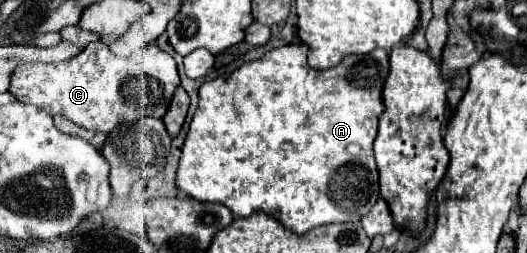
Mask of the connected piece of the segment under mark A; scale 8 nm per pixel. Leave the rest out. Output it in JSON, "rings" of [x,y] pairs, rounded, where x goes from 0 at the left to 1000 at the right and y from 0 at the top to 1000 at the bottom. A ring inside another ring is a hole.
{"rings":[[[543,174],[531,190],[520,190],[505,206],[493,237],[471,245],[440,285],[440,300],[421,300],[402,324],[387,324],[380,340],[380,419],[361,482],[361,514],[349,553],[345,625],[334,688],[334,727],[345,743],[357,775],[372,791],[398,791],[429,806],[444,854],[474,854],[486,830],[497,830],[512,854],[528,846],[528,870],[554,917],[577,925],[600,893],[634,885],[634,877],[679,877],[691,846],[702,838],[702,822],[717,791],[717,672],[710,640],[706,561],[717,522],[717,458],[729,435],[725,411],[725,340],[736,300],[736,206],[725,190],[706,198],[691,221],[657,221],[638,269],[622,277],[596,277],[581,245],[581,174]]]}

